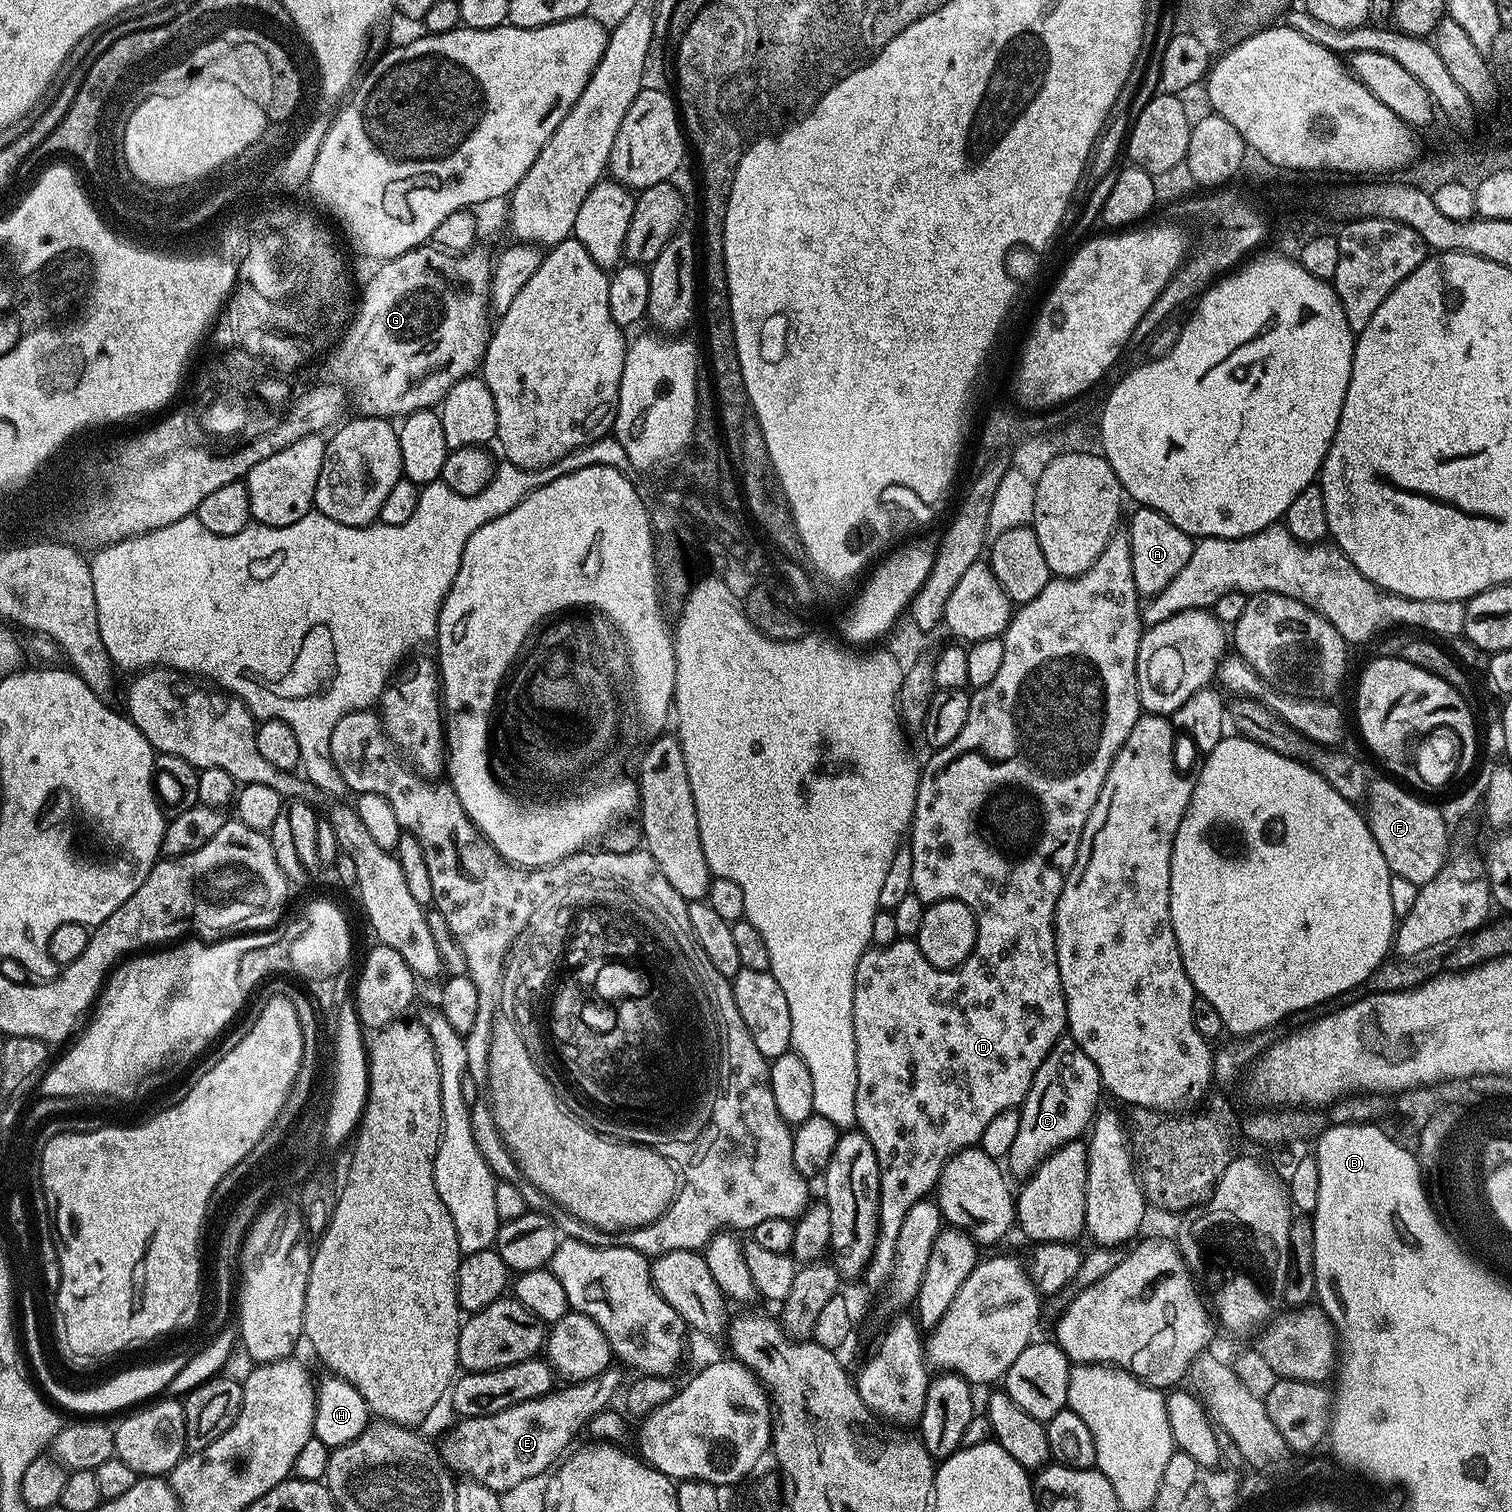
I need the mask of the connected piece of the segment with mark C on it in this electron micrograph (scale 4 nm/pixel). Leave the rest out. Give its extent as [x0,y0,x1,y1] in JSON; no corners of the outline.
[1007,1036,1102,1178]

